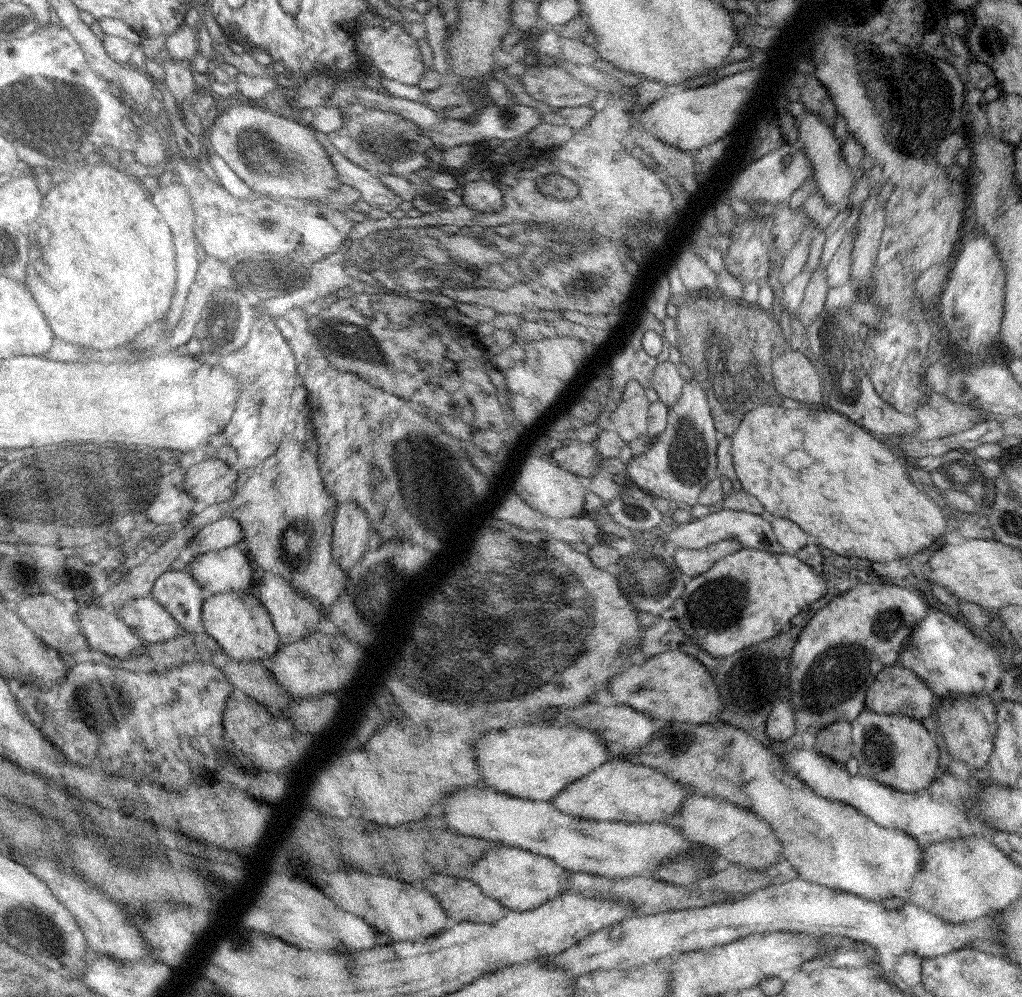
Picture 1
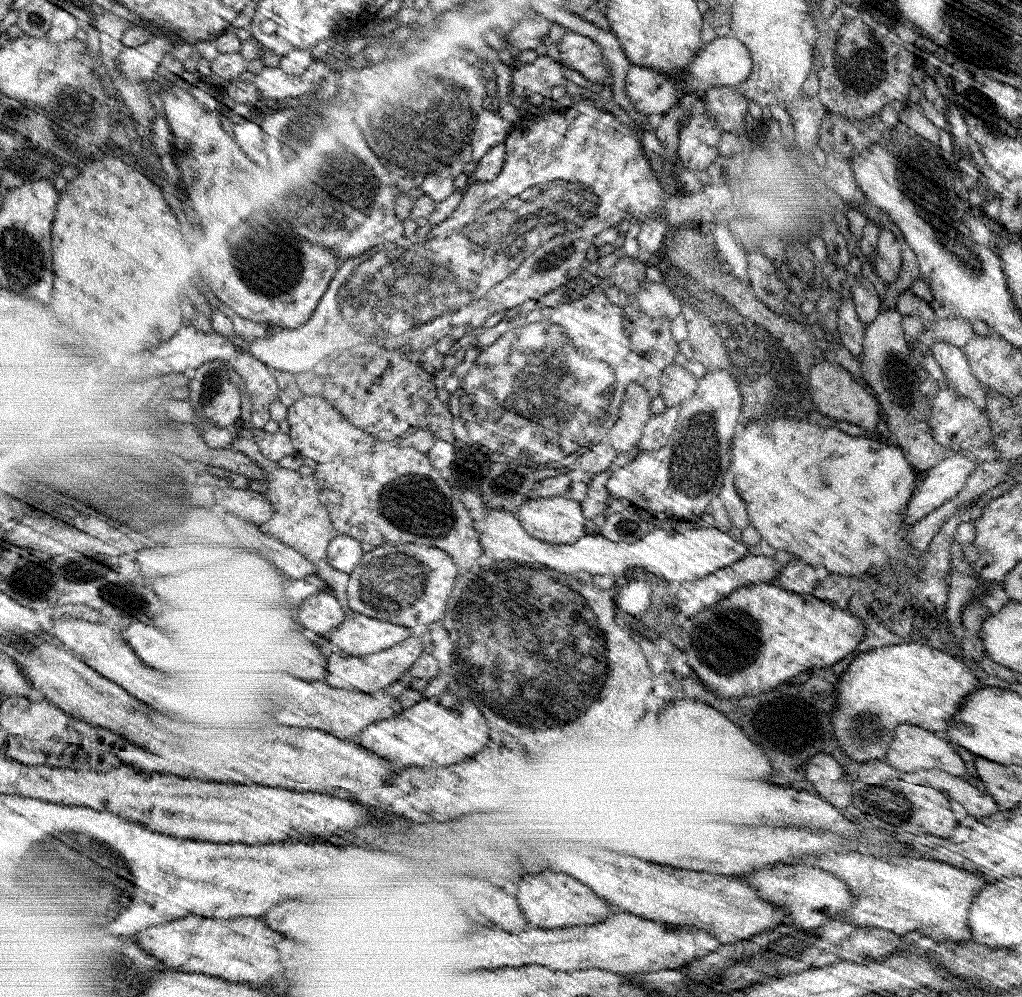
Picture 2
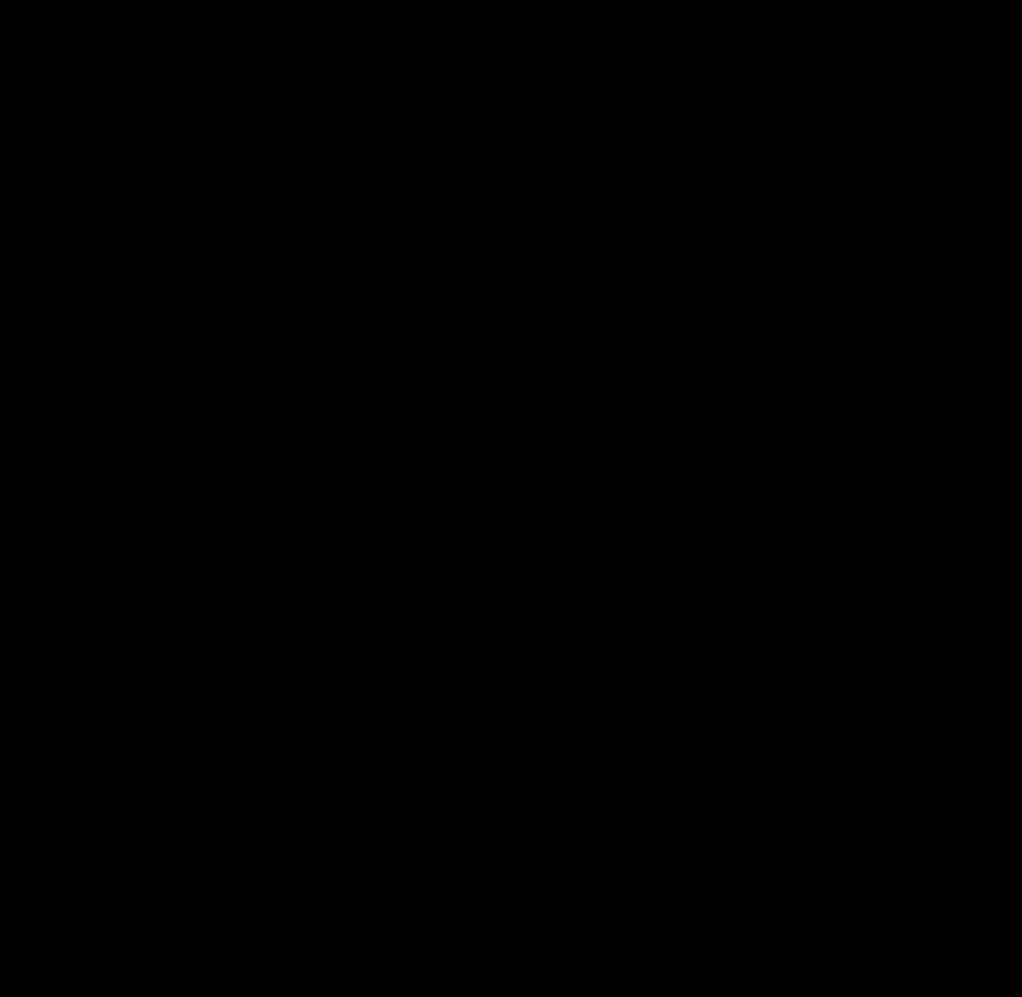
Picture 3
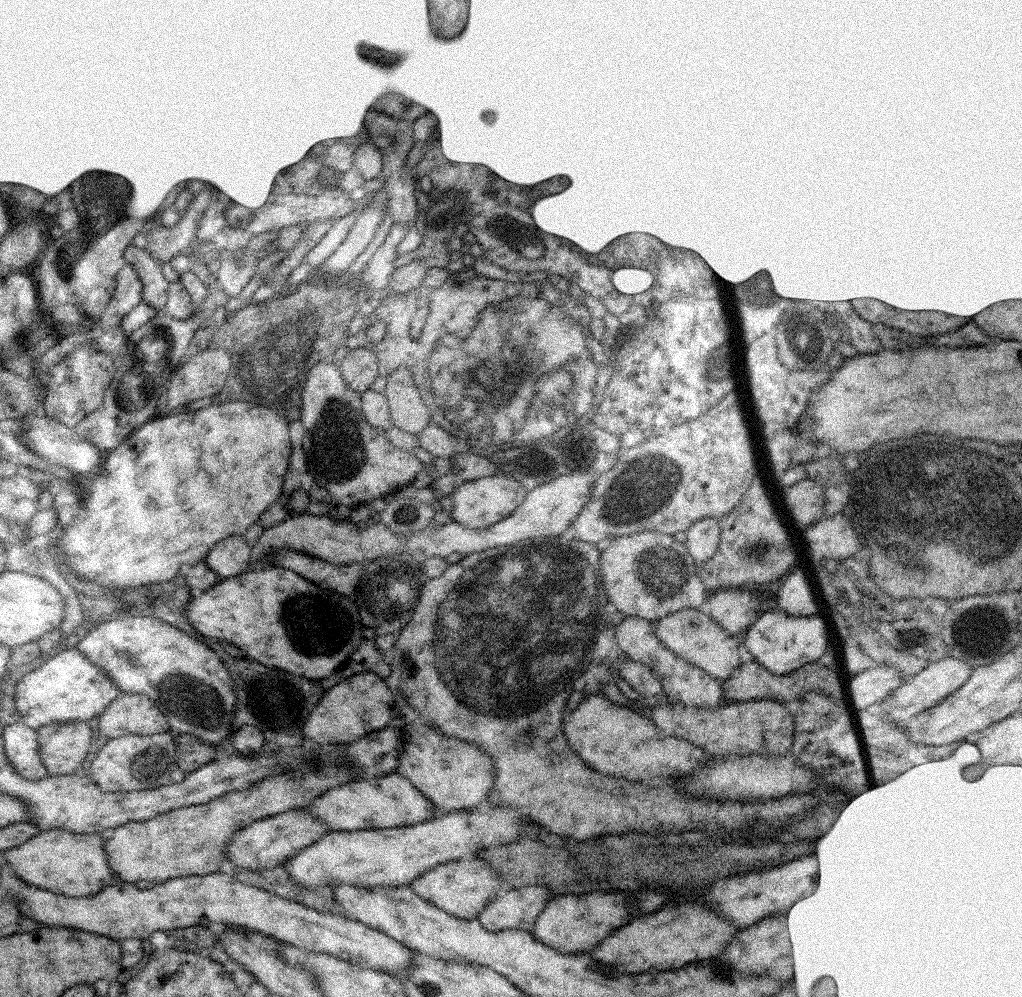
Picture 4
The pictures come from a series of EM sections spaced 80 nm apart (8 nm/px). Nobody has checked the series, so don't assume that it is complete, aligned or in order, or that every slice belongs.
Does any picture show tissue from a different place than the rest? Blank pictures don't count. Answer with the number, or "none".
none

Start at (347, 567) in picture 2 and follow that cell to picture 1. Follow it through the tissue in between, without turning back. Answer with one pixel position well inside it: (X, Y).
(348, 534)

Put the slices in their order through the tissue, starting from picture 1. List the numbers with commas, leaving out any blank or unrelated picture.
1, 4, 2

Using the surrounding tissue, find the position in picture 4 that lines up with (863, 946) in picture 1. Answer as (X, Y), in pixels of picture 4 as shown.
(171, 929)

